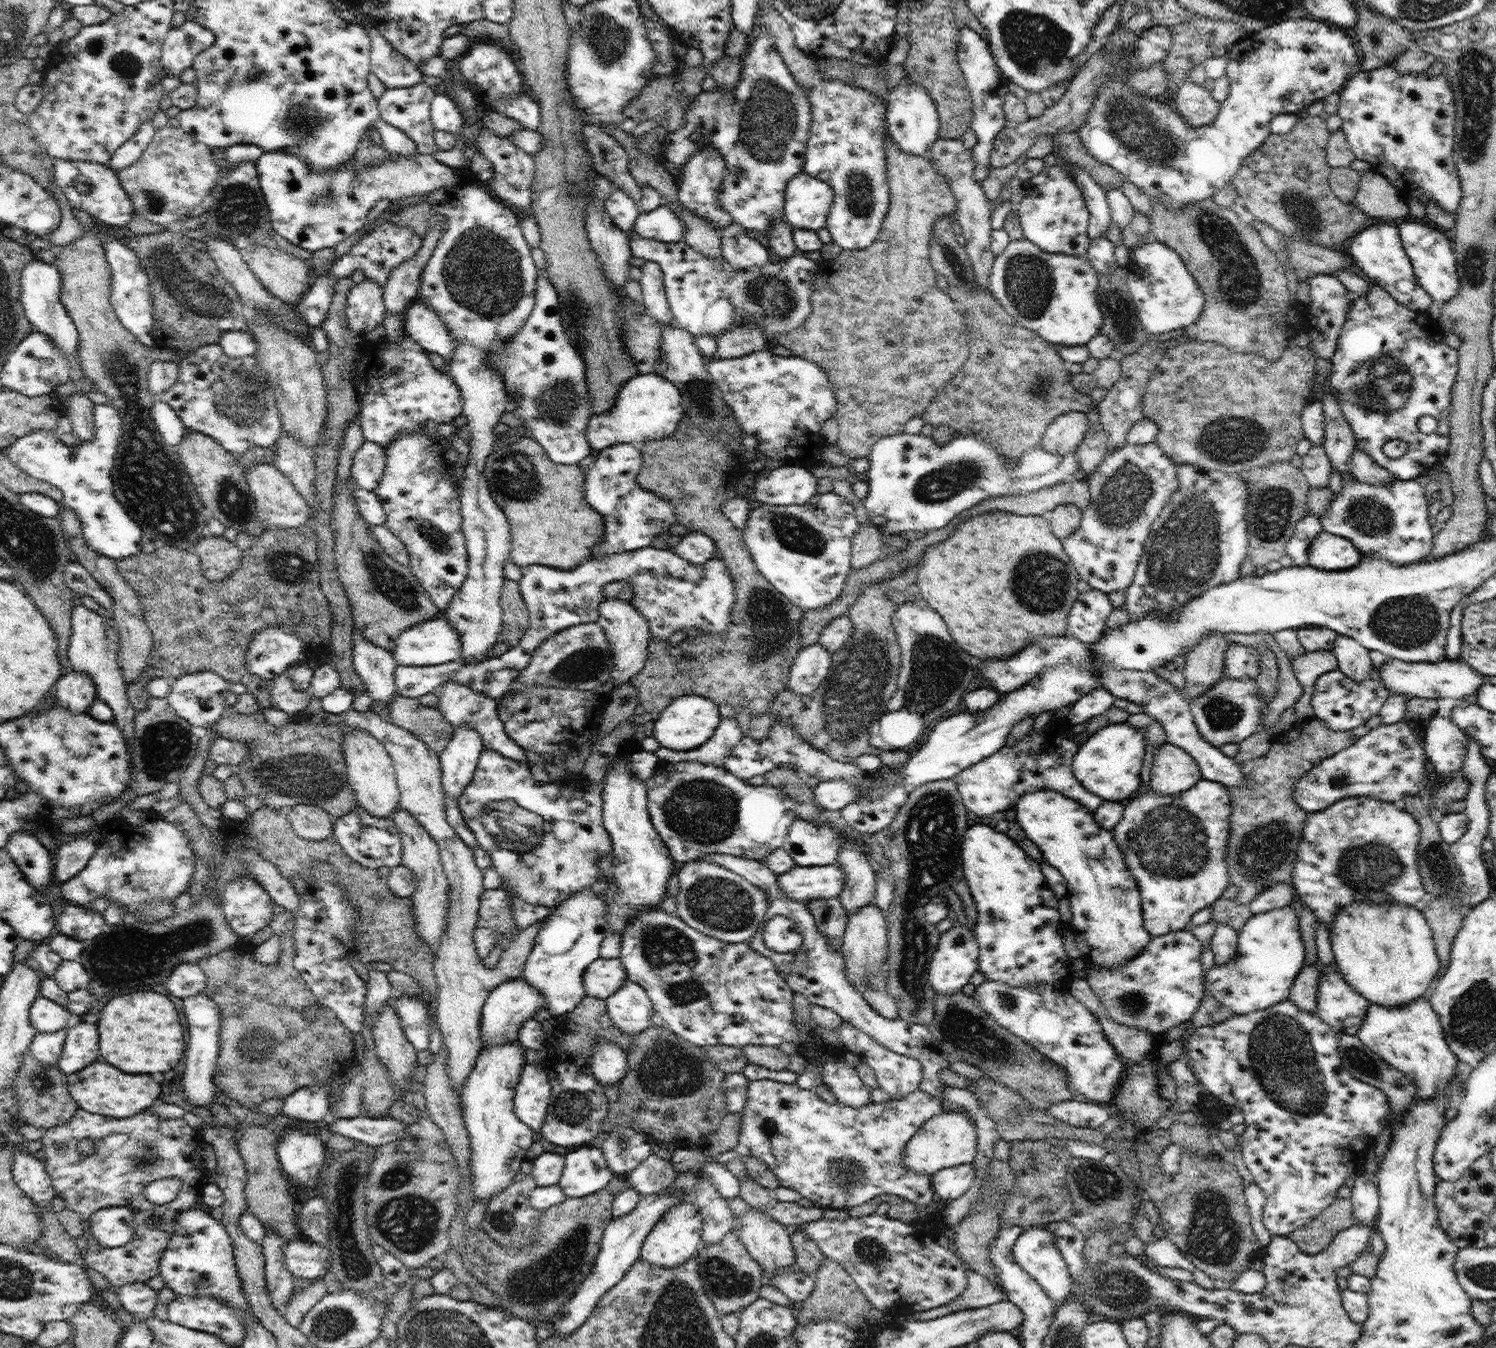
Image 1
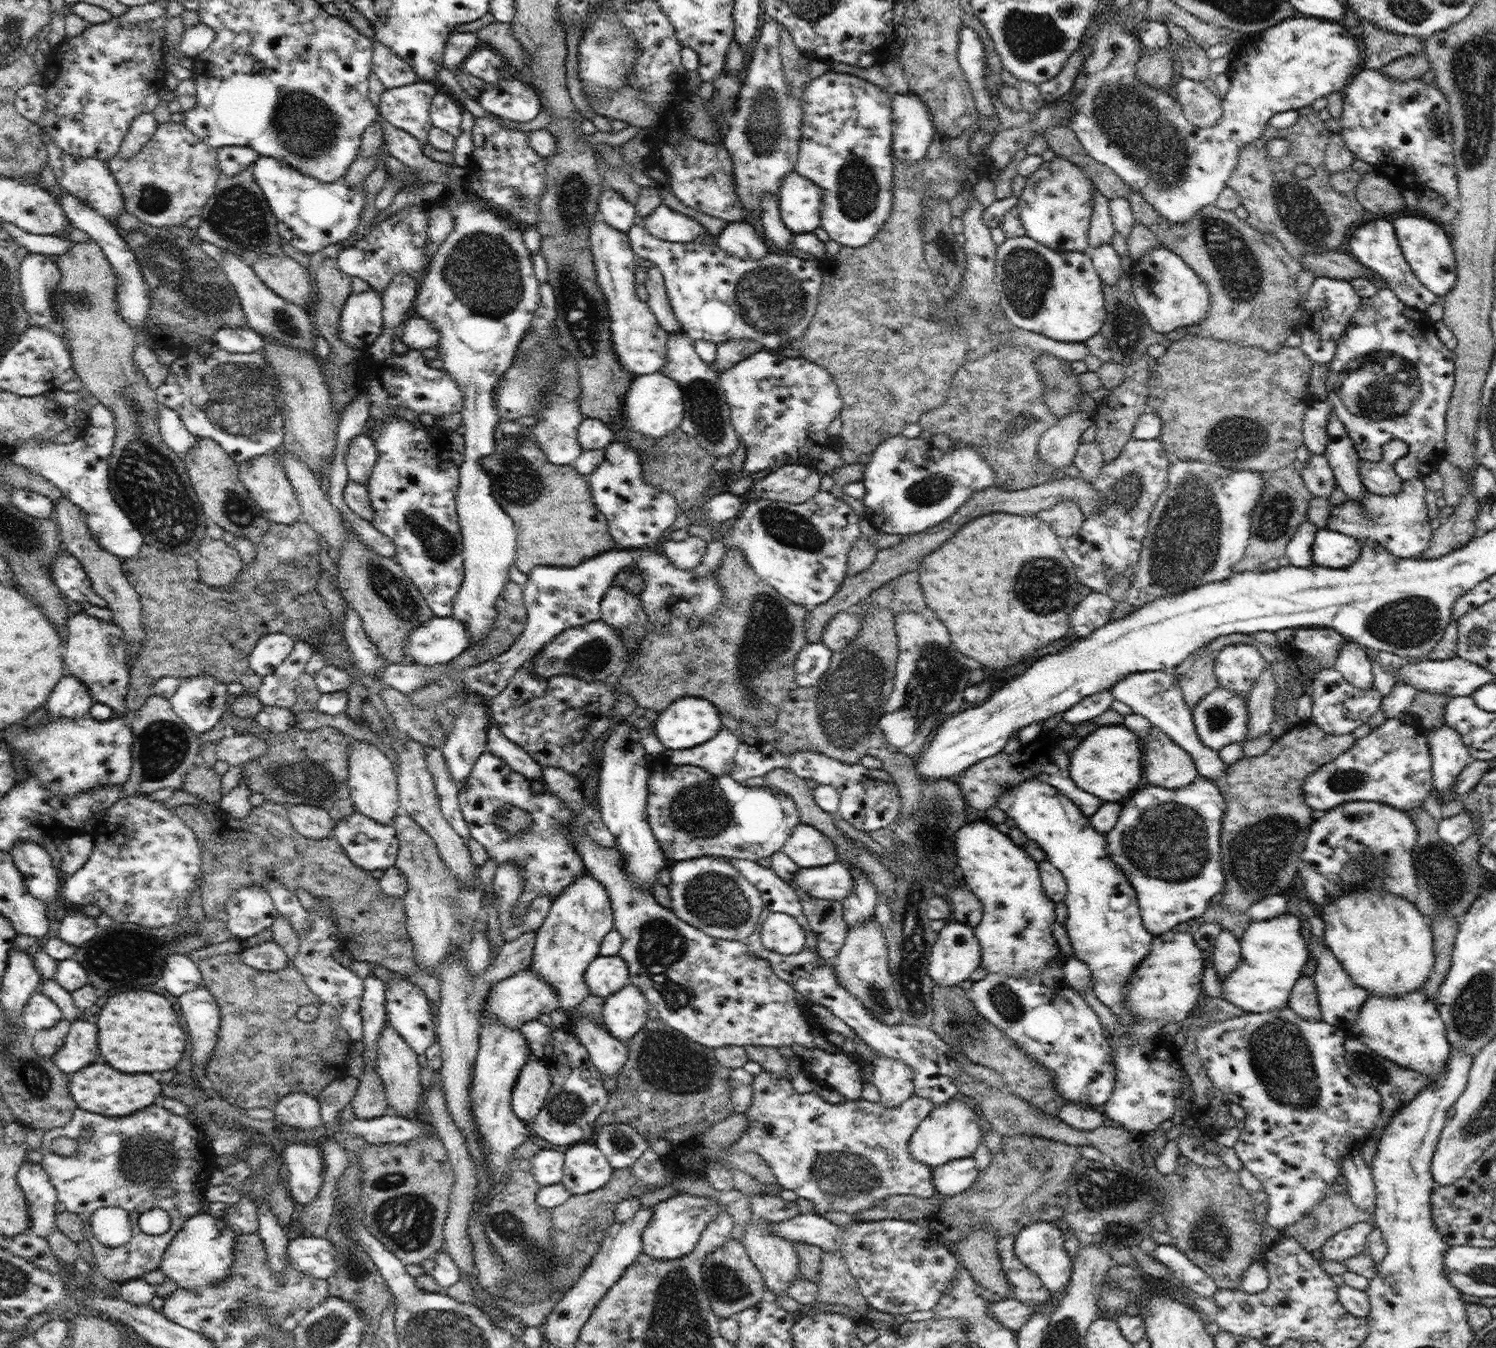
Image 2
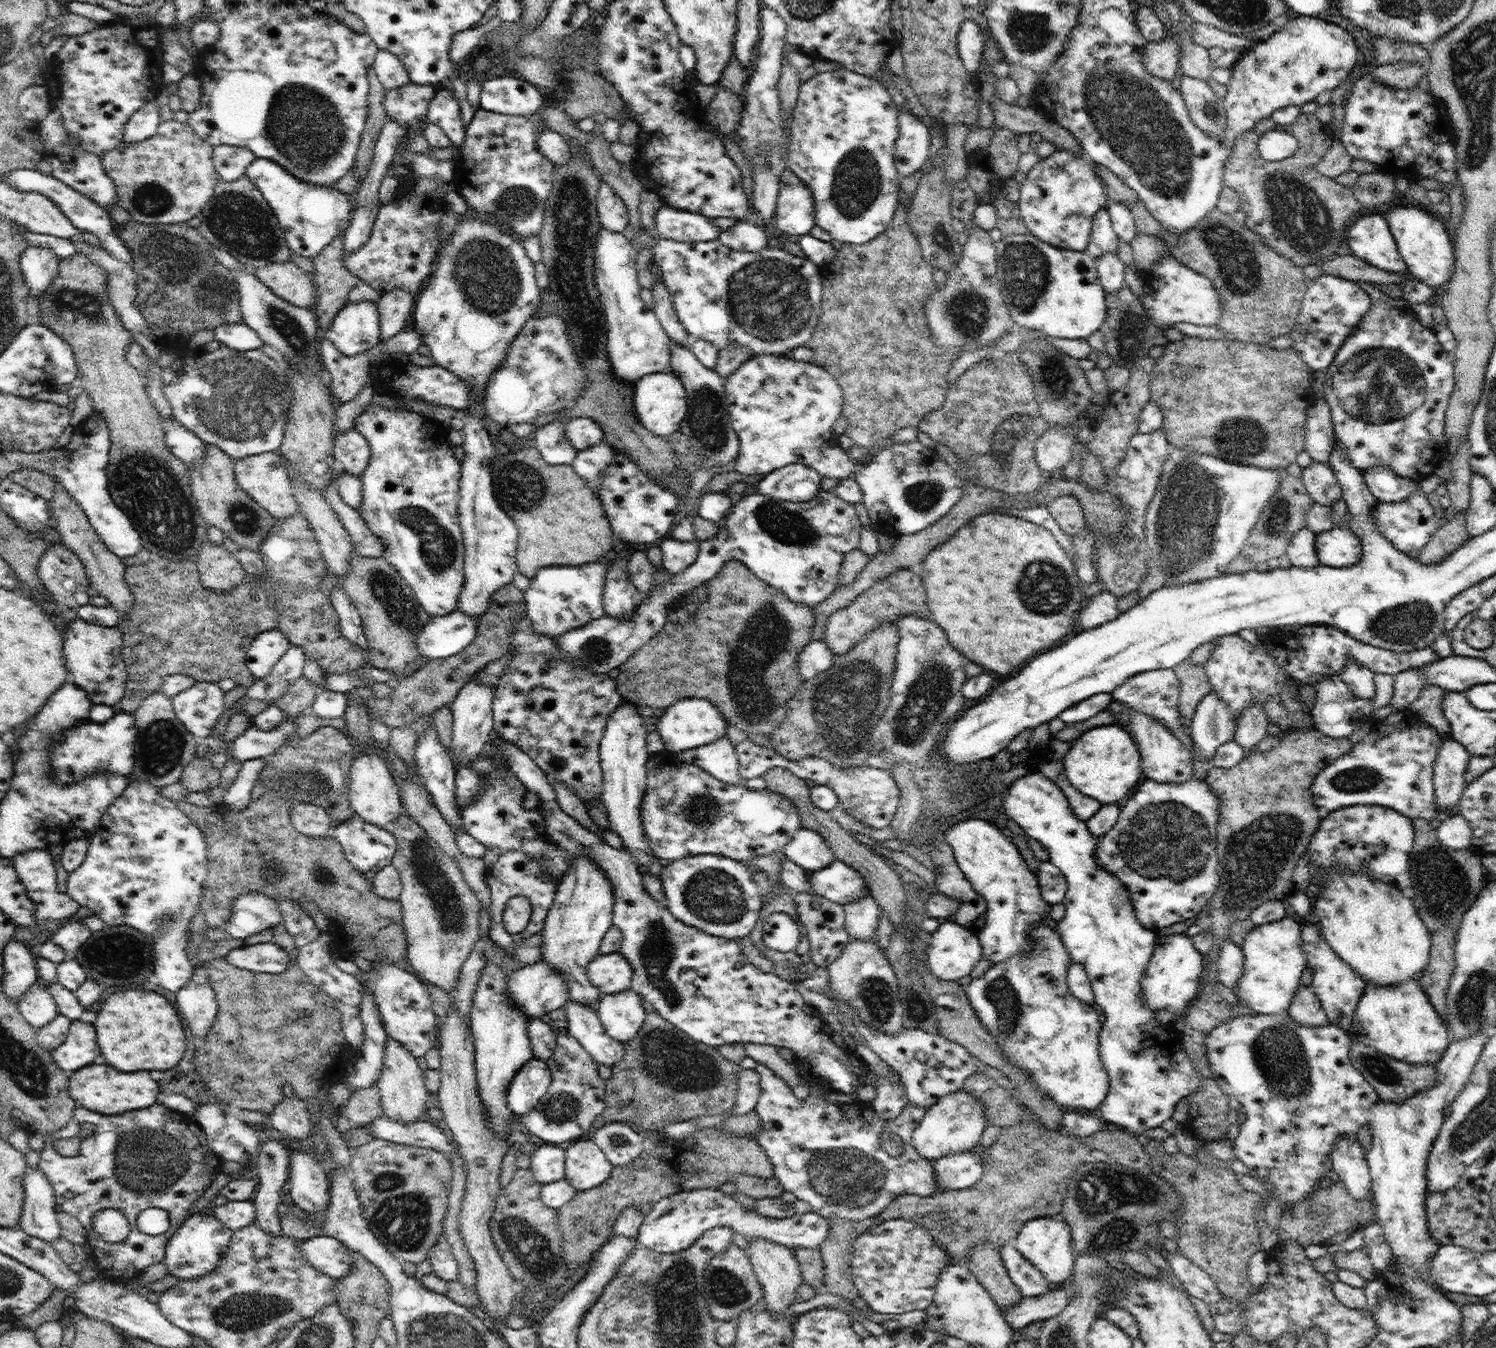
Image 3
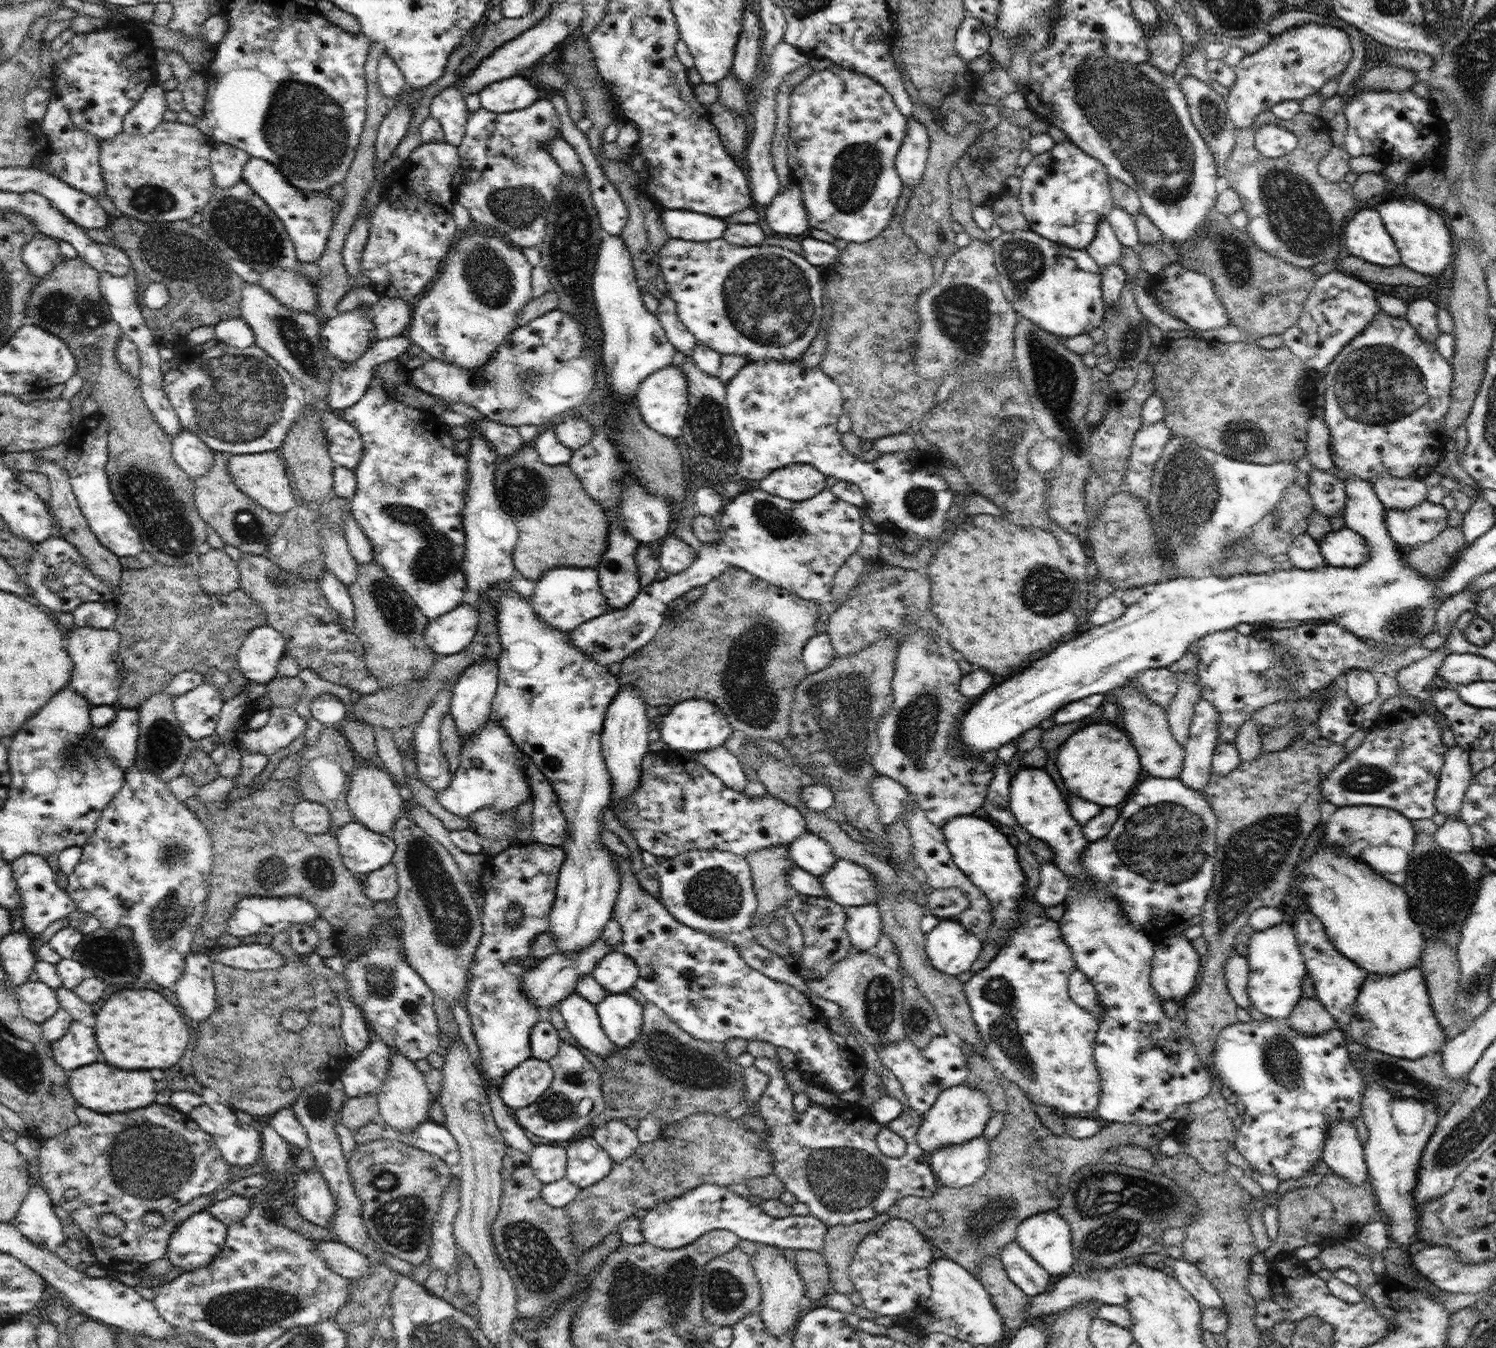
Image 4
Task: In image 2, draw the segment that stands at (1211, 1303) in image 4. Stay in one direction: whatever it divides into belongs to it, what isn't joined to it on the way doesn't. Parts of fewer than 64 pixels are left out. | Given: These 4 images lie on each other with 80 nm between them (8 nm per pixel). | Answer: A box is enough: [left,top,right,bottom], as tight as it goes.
[1154,1244,1217,1296]

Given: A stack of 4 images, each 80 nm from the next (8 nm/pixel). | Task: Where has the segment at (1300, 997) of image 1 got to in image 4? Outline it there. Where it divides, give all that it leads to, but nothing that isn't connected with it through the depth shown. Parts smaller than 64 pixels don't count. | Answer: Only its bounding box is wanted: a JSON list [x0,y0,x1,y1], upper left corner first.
[1286,996,1338,1035]

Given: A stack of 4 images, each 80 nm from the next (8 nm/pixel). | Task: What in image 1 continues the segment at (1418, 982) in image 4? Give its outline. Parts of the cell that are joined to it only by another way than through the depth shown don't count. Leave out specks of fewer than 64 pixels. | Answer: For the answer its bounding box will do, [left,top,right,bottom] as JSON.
[1355,995,1459,1100]

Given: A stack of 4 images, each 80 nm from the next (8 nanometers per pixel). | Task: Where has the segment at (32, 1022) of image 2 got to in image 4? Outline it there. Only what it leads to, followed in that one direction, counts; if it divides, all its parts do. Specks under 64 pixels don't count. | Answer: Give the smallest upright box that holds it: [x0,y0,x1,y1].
[14,977,59,1024]

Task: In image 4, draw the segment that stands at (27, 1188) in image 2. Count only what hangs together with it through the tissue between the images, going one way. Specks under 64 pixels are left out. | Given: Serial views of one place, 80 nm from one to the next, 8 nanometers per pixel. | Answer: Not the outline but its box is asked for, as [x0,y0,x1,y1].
[11,1184,65,1252]

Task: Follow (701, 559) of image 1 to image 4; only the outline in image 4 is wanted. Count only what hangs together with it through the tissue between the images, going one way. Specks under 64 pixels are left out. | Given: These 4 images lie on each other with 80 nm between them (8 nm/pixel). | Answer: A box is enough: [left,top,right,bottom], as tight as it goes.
[659,536,697,575]

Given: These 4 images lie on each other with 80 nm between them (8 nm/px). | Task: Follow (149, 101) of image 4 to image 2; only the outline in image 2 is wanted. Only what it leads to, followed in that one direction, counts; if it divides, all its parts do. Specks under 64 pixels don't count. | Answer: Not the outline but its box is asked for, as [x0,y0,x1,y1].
[119,112,157,158]

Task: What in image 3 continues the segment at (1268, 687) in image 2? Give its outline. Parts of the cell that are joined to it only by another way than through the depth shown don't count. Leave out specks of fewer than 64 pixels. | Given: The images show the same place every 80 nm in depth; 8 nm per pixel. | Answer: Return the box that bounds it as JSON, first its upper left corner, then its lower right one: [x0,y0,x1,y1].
[1234,701,1268,756]

